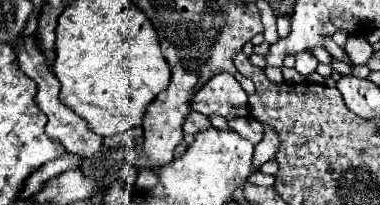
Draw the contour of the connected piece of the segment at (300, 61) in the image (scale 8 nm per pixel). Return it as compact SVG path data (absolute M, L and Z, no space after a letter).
M302 52L302 54L296 54L296 70L304 76L310 76L312 72L316 72L316 66L318 66L318 60L310 54L310 52Z

